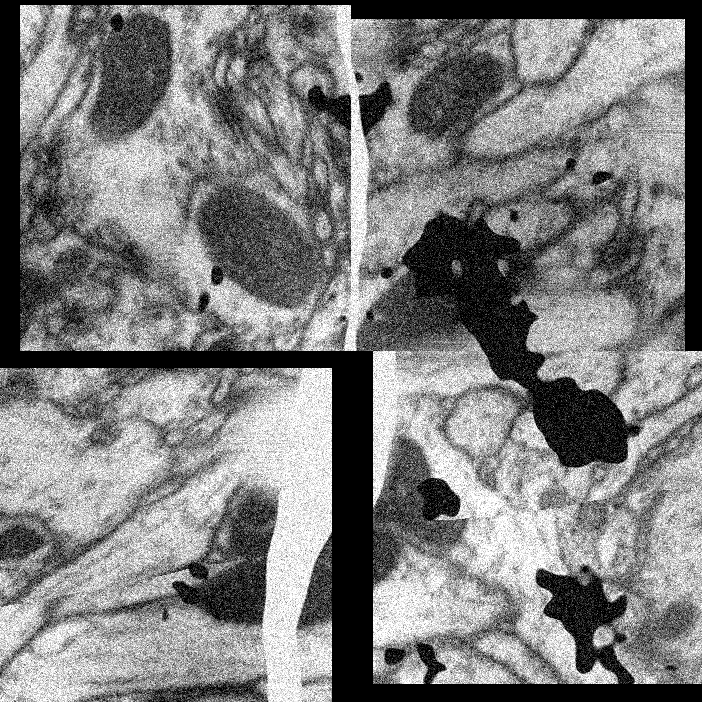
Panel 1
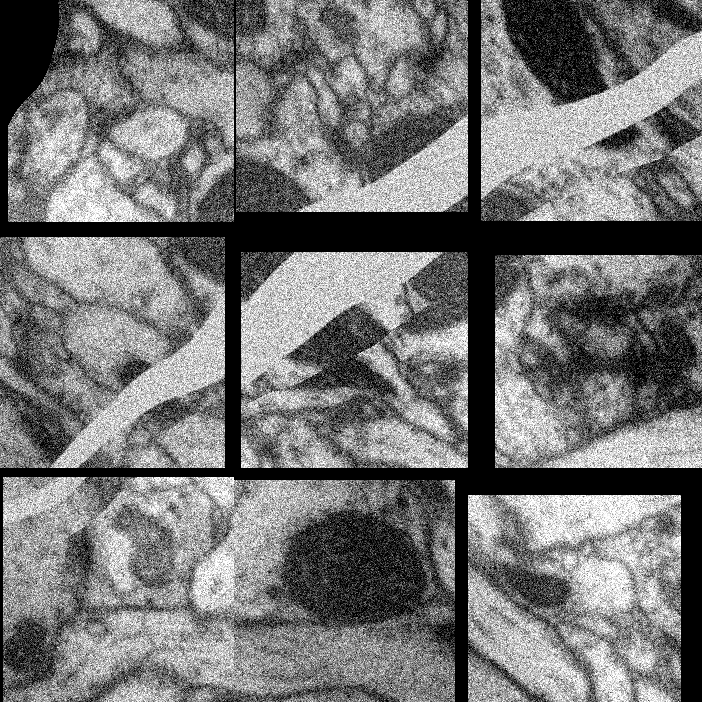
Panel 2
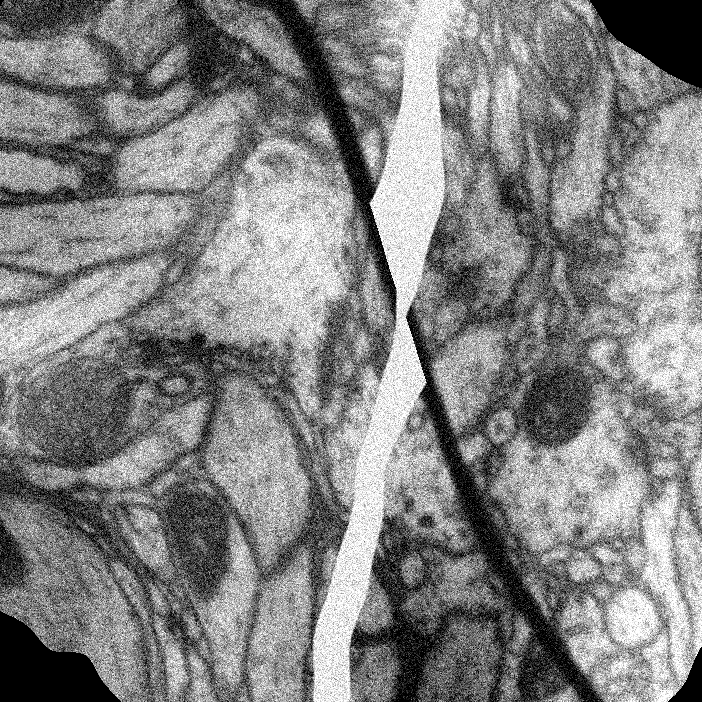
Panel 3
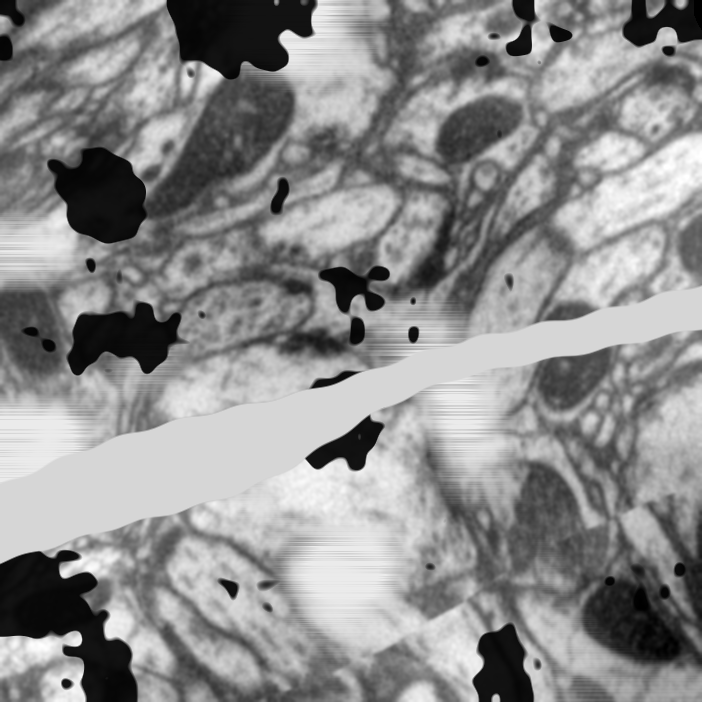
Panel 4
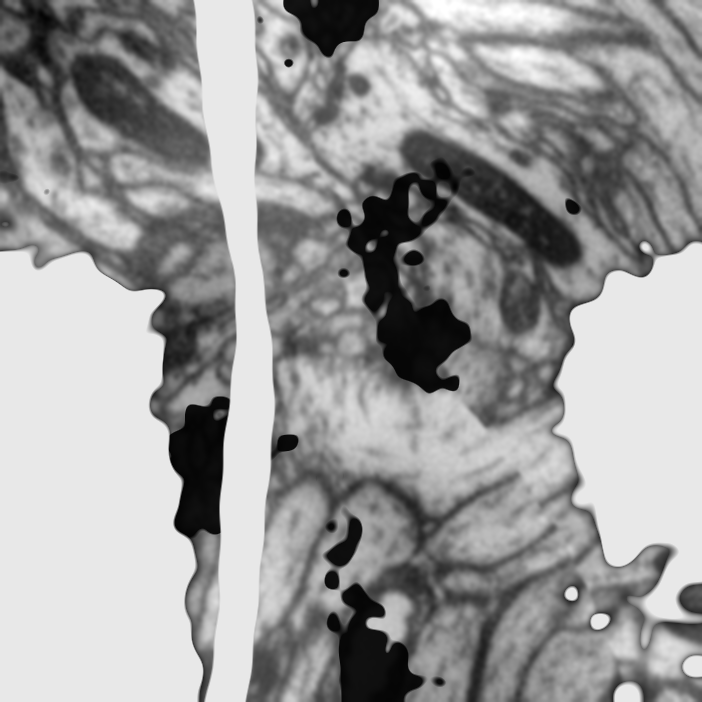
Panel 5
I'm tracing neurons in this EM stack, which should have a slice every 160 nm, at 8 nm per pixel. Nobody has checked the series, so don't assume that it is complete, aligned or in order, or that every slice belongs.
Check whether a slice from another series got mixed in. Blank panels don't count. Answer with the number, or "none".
none

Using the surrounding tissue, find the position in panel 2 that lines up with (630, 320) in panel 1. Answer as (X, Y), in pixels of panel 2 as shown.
(45, 263)

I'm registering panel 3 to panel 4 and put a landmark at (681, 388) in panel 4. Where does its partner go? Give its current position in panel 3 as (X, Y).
(142, 652)

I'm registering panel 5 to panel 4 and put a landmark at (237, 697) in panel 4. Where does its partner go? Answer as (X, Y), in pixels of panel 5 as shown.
(462, 650)

